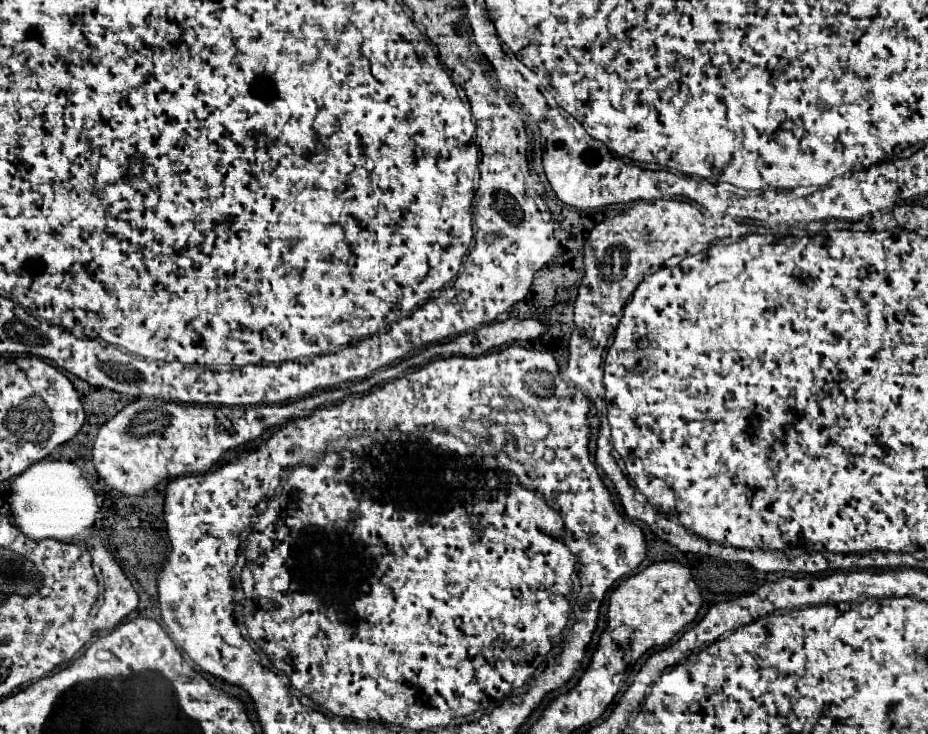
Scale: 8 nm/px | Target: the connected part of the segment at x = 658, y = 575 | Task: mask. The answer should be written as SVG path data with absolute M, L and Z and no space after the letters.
M662 561L662 563L652 563L648 565L642 573L630 575L626 577L612 593L610 593L610 603L608 603L608 613L606 613L606 631L626 625L632 627L634 633L630 637L630 647L632 647L632 659L638 659L642 653L646 653L652 647L664 645L668 643L672 637L676 637L676 633L680 633L688 623L694 621L698 609L702 605L702 597L700 591L696 587L696 583L692 581L690 571L674 561Z

